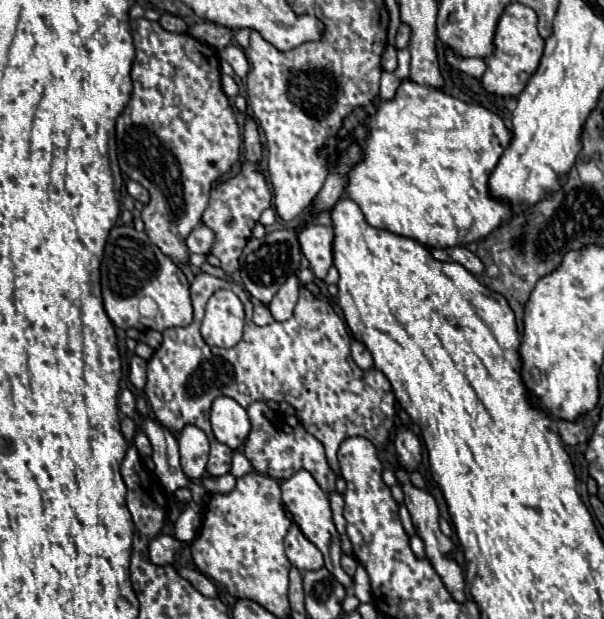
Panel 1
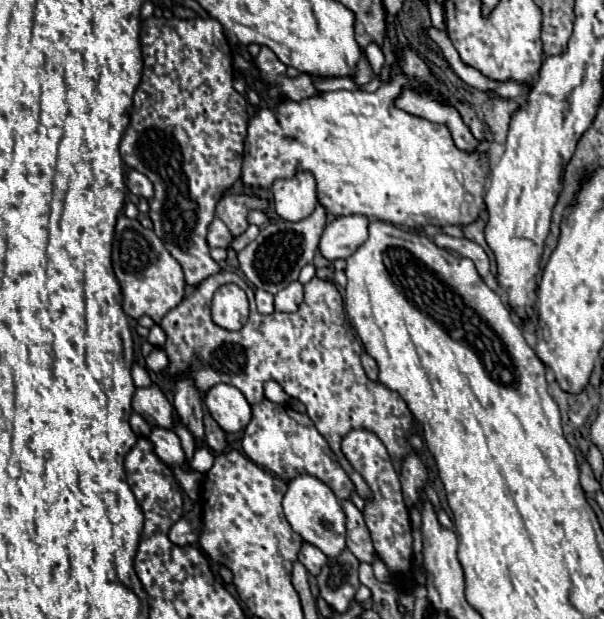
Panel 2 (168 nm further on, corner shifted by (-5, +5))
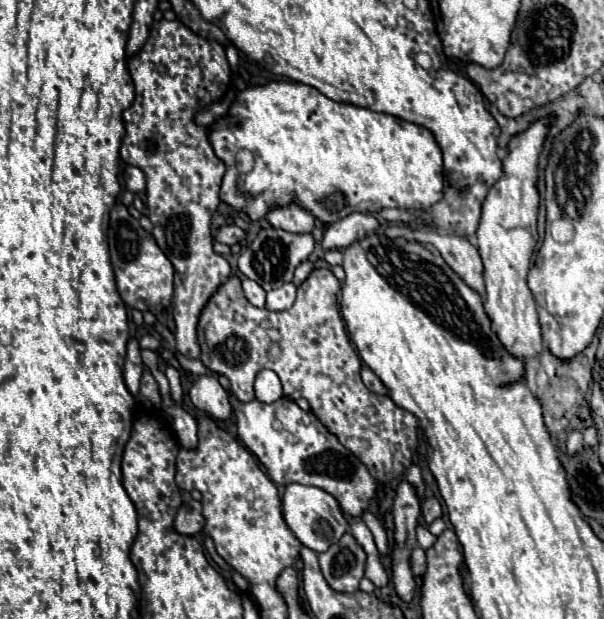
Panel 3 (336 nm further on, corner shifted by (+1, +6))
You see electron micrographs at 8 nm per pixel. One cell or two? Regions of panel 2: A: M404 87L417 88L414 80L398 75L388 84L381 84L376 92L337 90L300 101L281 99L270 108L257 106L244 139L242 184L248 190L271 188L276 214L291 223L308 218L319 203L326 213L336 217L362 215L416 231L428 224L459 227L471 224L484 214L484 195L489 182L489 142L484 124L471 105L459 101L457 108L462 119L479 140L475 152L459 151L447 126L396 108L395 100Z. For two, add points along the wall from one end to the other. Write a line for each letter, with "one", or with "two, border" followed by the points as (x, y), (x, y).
A: two, border (271, 187), (278, 178), (289, 178), (299, 171), (307, 171), (314, 180), (317, 202)

